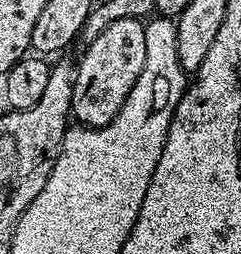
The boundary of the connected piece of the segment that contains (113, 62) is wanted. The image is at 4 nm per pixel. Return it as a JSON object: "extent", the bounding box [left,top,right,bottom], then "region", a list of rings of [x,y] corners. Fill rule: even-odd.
{"extent":[72,19,146,127],"region":[[[121,19],[112,21],[100,37],[84,47],[82,60],[76,63],[76,81],[72,89],[73,118],[84,127],[103,127],[120,113],[128,93],[132,93],[132,85],[136,85],[136,77],[144,69],[144,29],[146,23],[142,19]]]}

